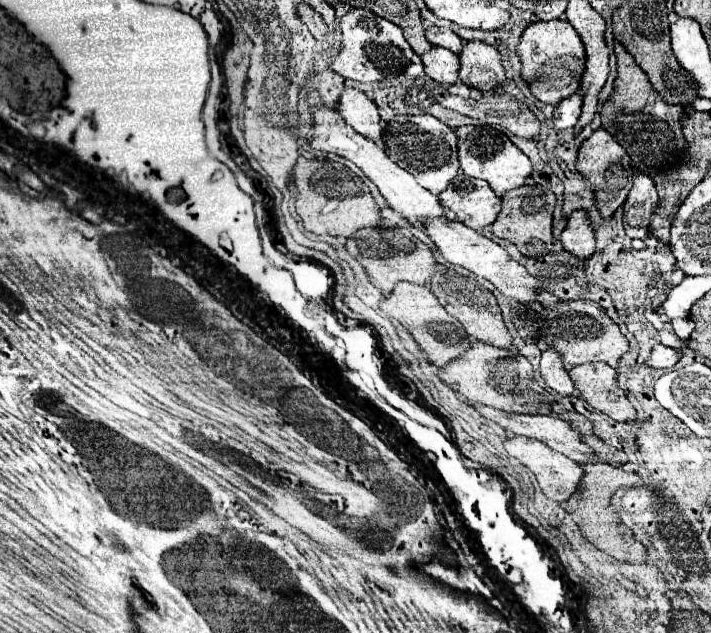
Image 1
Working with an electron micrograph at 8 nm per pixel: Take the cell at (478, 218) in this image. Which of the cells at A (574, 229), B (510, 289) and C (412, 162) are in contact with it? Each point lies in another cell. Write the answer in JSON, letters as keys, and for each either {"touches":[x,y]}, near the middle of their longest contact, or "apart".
{"A":"apart","B":{"touches":[465,224]},"C":{"touches":[449,183]}}

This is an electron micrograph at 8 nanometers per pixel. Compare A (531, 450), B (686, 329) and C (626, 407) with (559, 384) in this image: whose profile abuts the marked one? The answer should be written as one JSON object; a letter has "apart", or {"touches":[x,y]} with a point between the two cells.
{"A":"apart","B":"apart","C":{"touches":[570,375]}}

